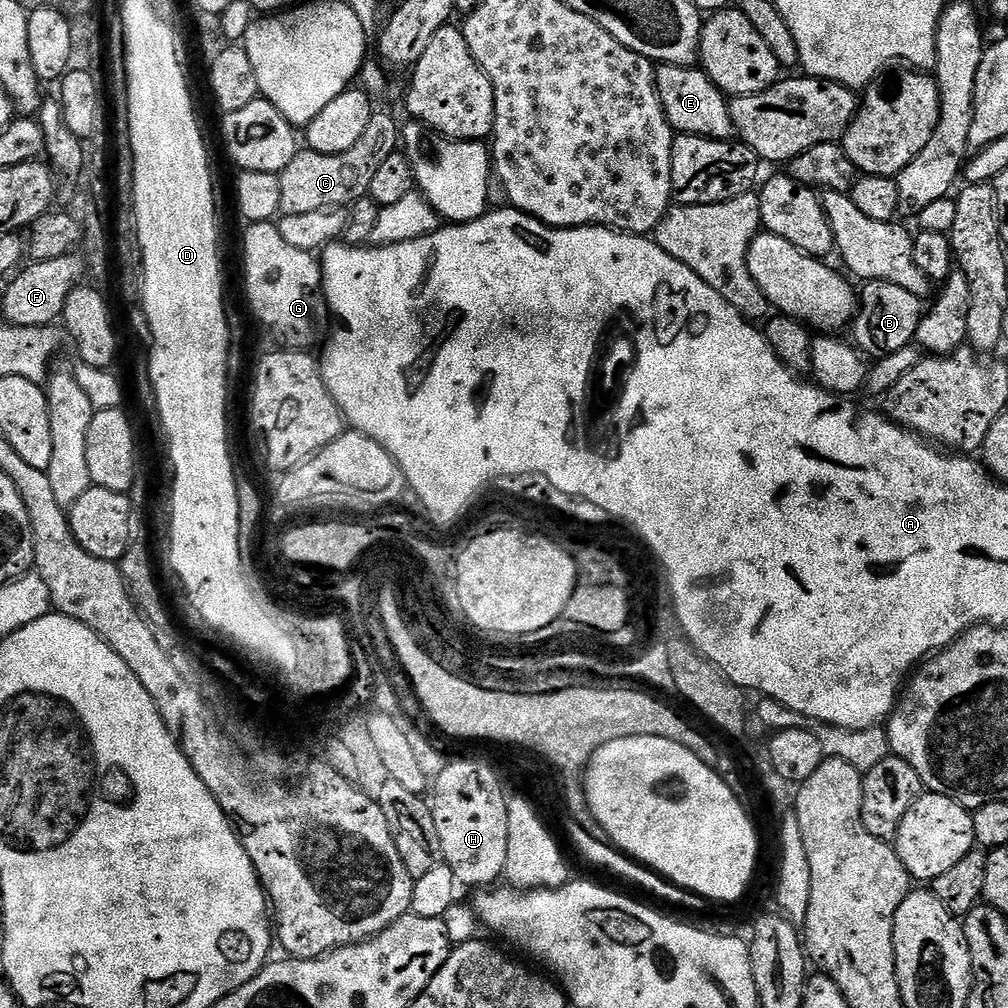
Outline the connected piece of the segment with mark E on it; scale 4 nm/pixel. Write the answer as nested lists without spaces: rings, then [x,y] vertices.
[[[660,64],[656,68],[656,89],[673,133],[705,136],[708,140],[732,140],[736,136],[729,101],[699,67]]]

